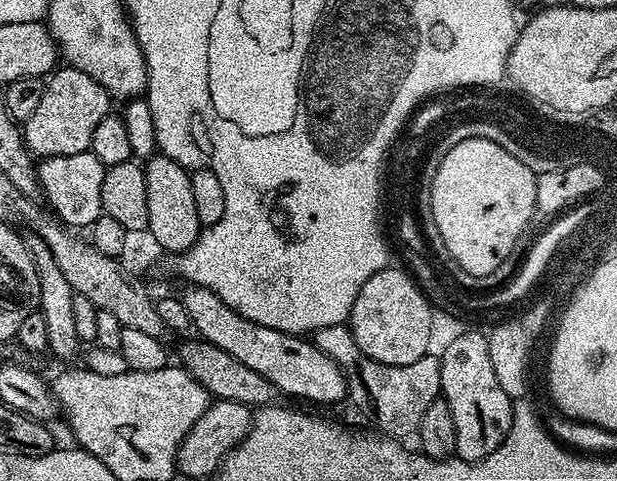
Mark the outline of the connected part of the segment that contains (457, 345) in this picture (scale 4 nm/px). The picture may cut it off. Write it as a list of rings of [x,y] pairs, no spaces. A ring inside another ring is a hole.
[[[466,328],[440,351],[440,384],[441,397],[452,408],[452,420],[456,424],[457,457],[464,462],[483,462],[490,454],[498,453],[513,427],[515,403],[500,388],[500,380],[496,380],[483,331]]]

